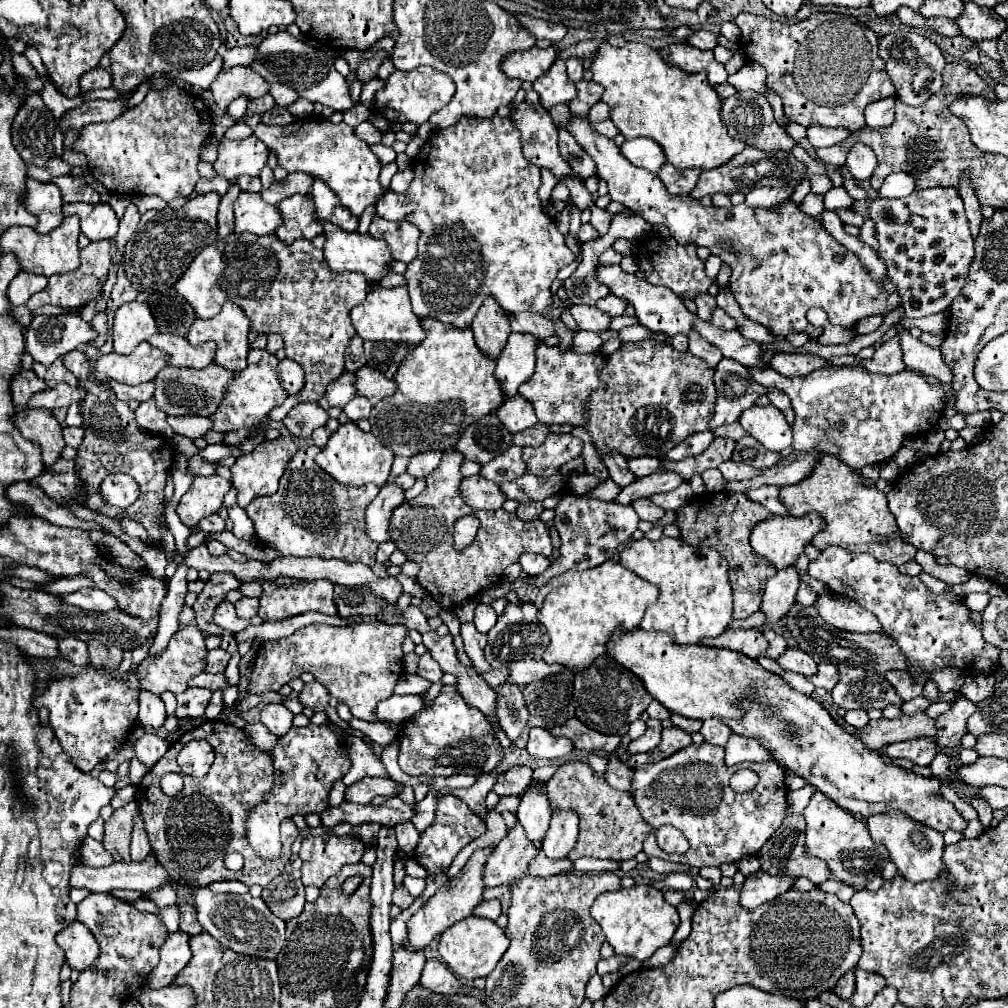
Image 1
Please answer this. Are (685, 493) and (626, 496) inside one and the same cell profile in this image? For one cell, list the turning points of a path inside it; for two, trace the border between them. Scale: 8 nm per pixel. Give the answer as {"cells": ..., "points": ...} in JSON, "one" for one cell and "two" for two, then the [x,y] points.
{"cells":"two","points":[[651,499],[652,496],[675,490],[678,486],[680,486],[680,484],[682,484],[683,481]]}

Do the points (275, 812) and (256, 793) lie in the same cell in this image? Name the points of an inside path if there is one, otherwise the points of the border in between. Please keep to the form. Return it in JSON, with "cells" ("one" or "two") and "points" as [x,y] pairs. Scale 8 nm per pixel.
{"cells":"two","points":[[271,757],[274,767],[274,787],[272,788],[271,795],[264,800],[264,803],[256,806],[249,815],[246,828],[248,841]]}

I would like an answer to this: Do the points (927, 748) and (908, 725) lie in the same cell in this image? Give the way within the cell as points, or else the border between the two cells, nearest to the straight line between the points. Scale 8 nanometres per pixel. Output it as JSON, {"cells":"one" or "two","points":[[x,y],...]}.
{"cells":"two","points":[[882,754],[883,751],[886,749],[886,746],[889,746],[890,744],[925,737],[935,738]]}

